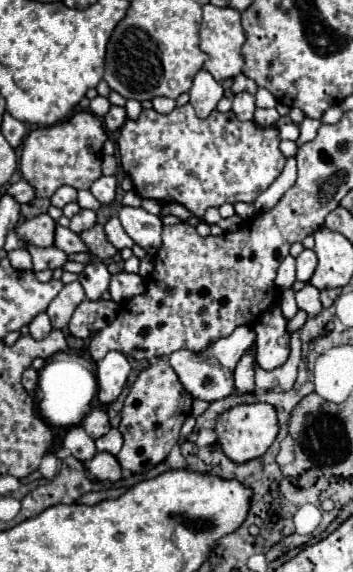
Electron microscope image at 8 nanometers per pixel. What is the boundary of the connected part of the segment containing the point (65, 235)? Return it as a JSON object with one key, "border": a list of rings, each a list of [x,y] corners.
{"border":[[[56,224],[54,246],[60,248],[60,250],[64,250],[66,254],[72,254],[72,252],[86,252],[86,246],[84,246],[82,240],[78,238],[78,234],[74,234],[70,228],[62,228],[60,224]]]}

